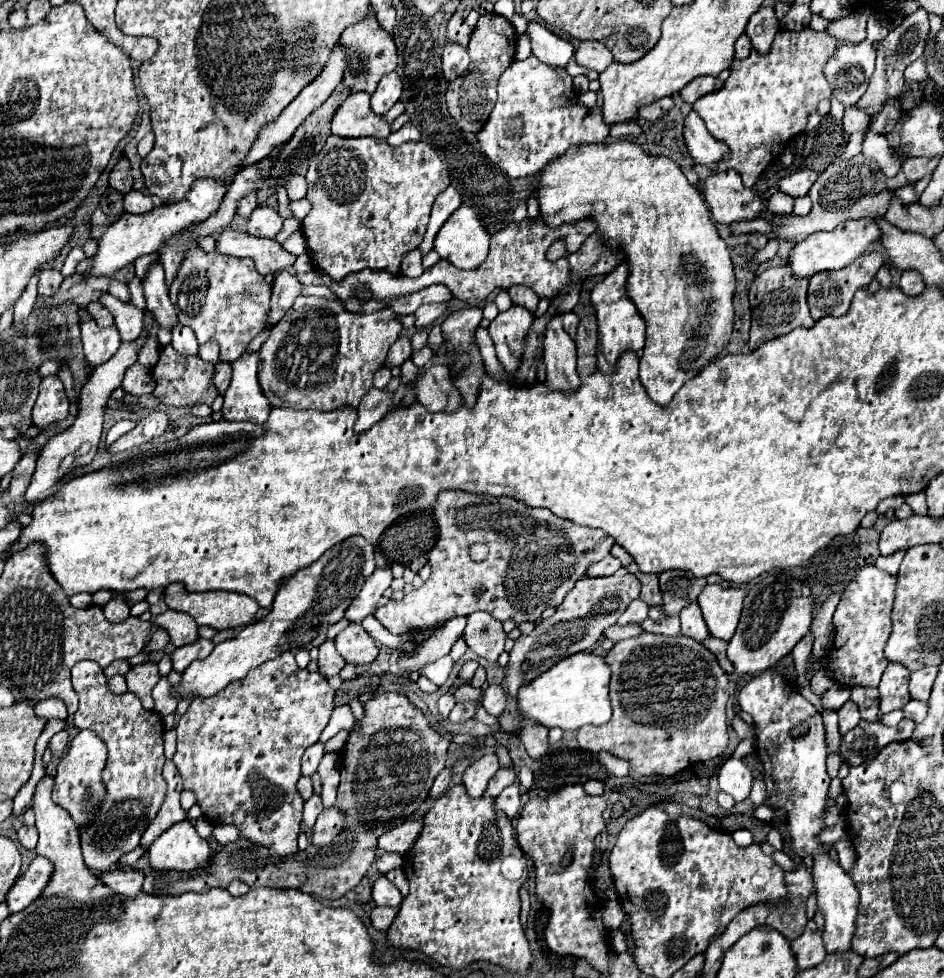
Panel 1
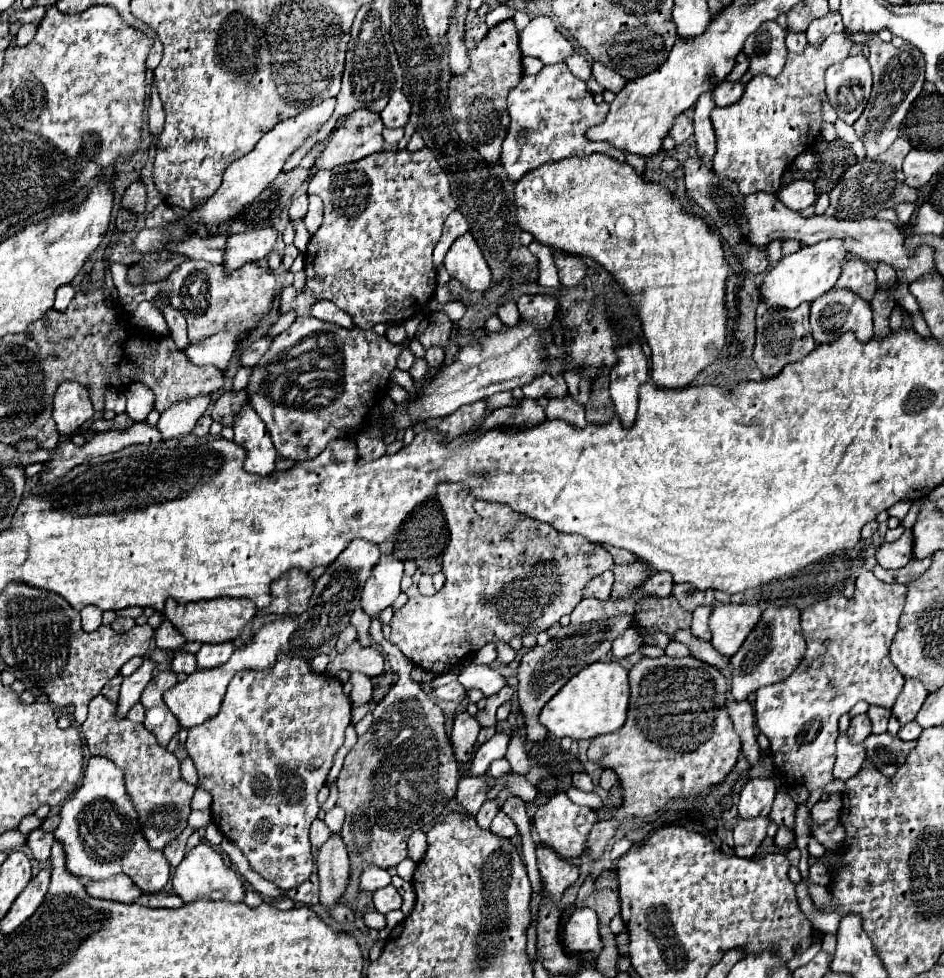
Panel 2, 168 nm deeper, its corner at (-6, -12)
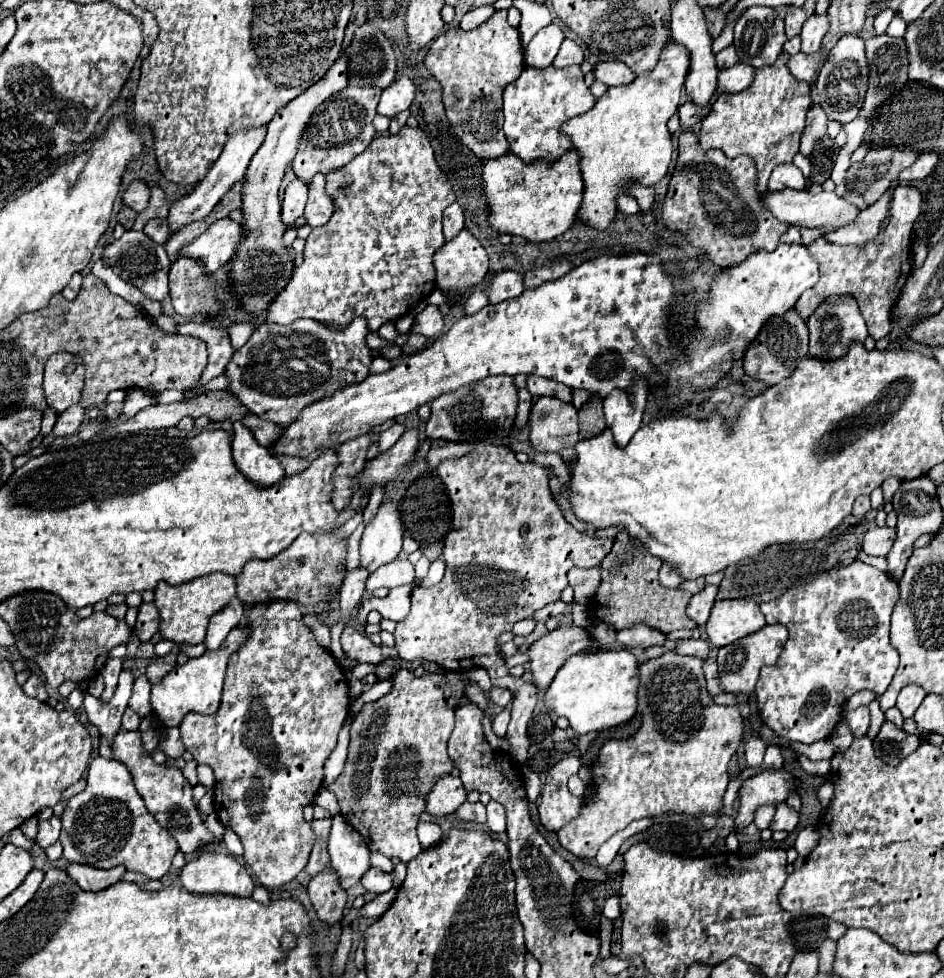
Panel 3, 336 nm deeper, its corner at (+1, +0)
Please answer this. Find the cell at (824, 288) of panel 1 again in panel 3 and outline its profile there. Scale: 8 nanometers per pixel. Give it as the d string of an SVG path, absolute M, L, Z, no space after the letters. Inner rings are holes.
M831 297L831 301L825 301L807 321L809 327L809 357L821 359L821 361L835 361L847 355L851 343L863 343L867 339L867 325L857 309L857 303L853 303L853 297L845 297L845 305L841 307L839 297Z

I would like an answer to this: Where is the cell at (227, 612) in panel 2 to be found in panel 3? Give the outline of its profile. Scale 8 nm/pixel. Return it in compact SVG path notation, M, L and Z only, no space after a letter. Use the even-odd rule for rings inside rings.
M223 573L203 575L179 587L171 587L165 581L159 581L159 585L155 587L155 605L161 615L159 633L163 635L163 639L173 643L187 643L187 645L201 643L207 633L209 617L215 615L219 609L223 609L223 605L227 605L231 597L235 597L235 577Z

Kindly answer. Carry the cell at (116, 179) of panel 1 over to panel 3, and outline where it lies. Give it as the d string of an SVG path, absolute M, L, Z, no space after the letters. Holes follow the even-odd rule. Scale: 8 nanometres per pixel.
M133 181L123 193L123 203L141 213L149 205L149 187L143 181Z

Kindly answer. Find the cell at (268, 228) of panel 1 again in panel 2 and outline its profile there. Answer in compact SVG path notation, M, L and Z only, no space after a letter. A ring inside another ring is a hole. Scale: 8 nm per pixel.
M270 225L242 235L230 235L226 243L226 261L222 265L238 269L238 265L244 265L246 261L260 261L270 255L276 239L278 231Z

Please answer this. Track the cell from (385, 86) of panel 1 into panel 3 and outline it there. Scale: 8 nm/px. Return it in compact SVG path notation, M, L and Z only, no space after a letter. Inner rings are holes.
M397 75L395 81L387 89L383 89L377 113L391 119L397 113L409 109L413 99L415 99L415 83L407 75Z

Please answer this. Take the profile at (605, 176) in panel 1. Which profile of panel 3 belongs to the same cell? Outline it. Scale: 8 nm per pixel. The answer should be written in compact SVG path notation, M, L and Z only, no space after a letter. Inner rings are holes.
M567 151L555 163L535 161L527 165L513 153L505 153L499 159L479 161L483 165L481 183L489 207L489 227L493 231L541 243L561 237L575 223L583 197L579 155L575 151Z

